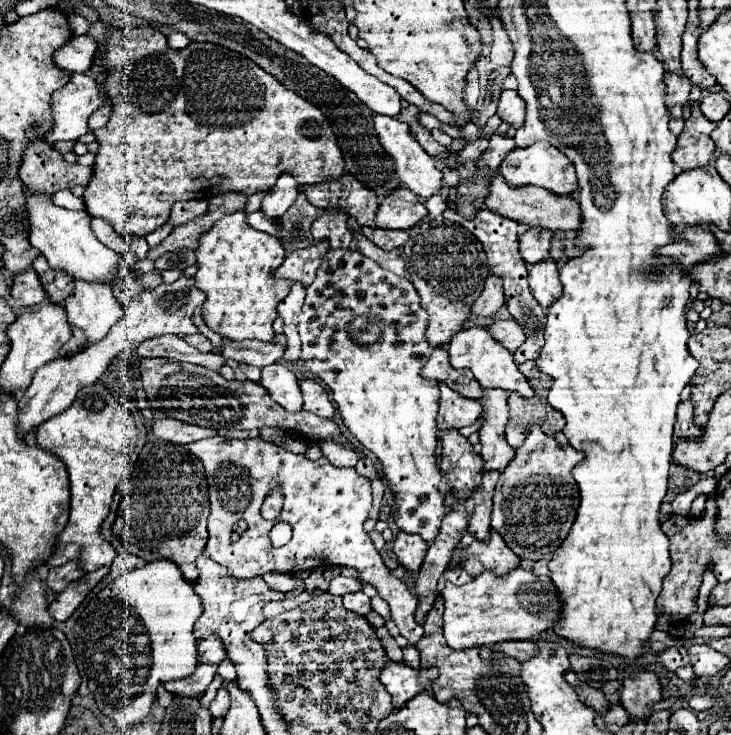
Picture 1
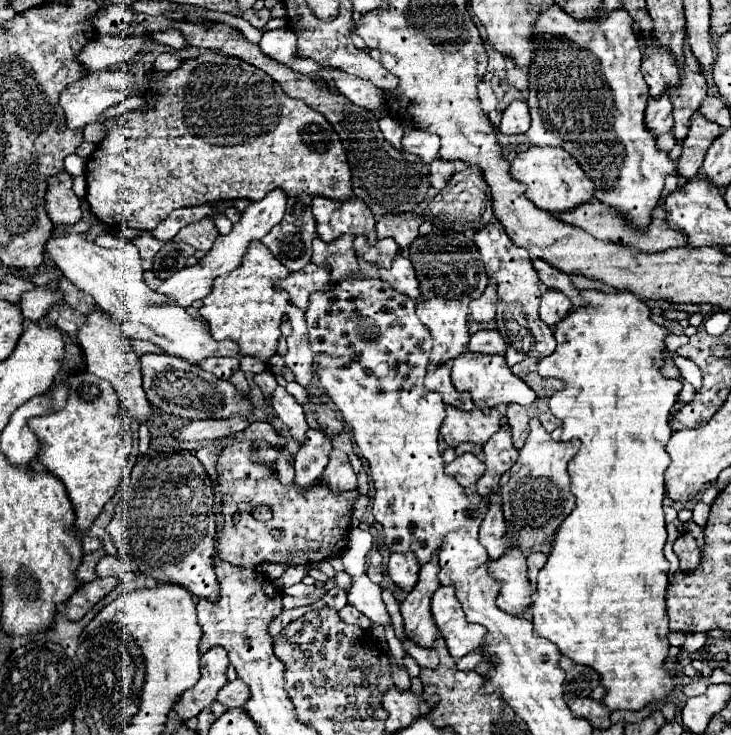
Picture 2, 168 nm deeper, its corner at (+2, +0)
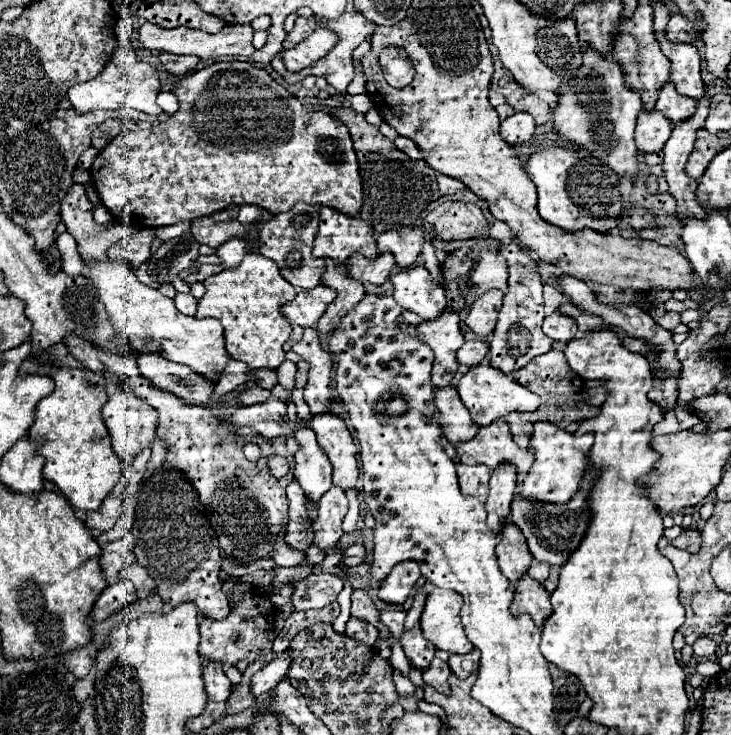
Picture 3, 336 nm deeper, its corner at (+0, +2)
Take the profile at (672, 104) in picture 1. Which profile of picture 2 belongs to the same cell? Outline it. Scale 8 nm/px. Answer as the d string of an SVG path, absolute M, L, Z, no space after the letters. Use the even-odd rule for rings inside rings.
M662 92L660 96L648 100L648 106L646 106L646 126L656 136L672 130L674 116L672 116L672 104L670 104L666 92Z

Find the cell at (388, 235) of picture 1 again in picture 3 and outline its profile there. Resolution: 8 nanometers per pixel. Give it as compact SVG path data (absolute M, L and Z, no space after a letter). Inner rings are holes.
M380 254L376 260L364 260L364 256L350 256L346 262L348 276L358 282L372 282L376 286L384 284L394 268L394 258L388 254Z

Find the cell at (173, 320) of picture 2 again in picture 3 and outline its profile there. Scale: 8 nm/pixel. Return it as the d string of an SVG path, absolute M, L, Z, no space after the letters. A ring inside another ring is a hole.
M106 260L90 264L88 278L94 280L100 300L110 312L116 328L130 338L132 346L140 354L160 354L162 358L190 366L196 374L216 380L229 360L225 348L224 328L216 318L190 318L176 310L174 302L146 284L130 272L122 260Z

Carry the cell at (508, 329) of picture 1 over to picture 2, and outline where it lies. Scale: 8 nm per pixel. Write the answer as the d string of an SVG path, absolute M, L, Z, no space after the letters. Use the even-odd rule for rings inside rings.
M478 330L468 342L468 350L480 354L504 354L508 344L498 330Z

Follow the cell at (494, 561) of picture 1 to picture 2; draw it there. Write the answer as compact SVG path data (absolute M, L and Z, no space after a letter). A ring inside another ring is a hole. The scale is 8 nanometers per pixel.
M518 548L506 550L498 560L488 562L488 572L500 582L496 604L508 614L522 614L532 604L532 586L526 576L526 558Z

